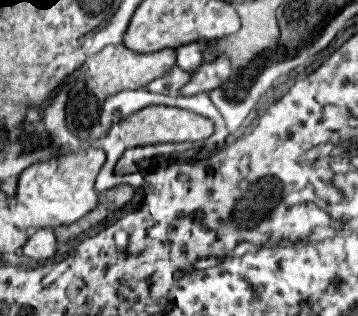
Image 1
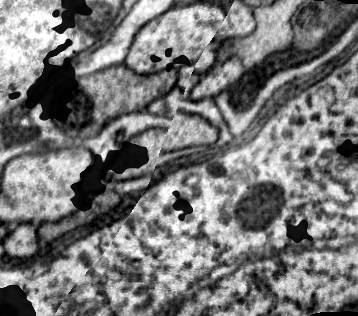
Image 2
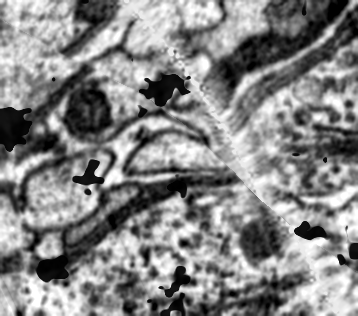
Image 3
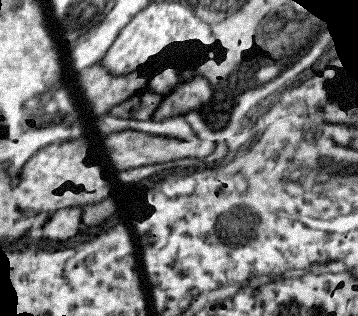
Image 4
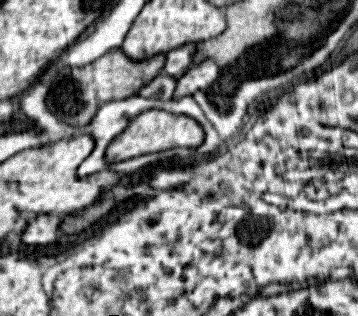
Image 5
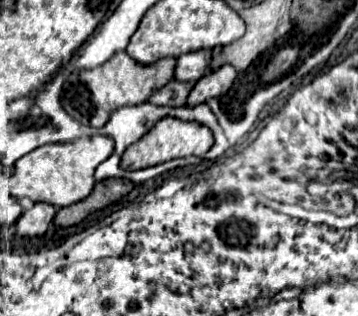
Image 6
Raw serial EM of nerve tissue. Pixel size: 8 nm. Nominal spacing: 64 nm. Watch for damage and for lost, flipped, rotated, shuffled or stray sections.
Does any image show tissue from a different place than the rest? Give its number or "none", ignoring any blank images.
none

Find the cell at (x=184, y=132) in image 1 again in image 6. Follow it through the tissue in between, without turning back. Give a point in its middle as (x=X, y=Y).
(x=168, y=139)

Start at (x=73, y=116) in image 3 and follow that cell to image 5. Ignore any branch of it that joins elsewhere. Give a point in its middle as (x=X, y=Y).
(x=77, y=95)

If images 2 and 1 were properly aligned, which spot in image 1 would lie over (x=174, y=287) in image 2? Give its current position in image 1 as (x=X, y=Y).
(x=163, y=303)

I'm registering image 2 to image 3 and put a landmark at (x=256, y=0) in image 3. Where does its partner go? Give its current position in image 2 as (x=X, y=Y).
(x=282, y=9)

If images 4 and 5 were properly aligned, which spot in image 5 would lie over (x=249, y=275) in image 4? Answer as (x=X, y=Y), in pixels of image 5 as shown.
(x=262, y=275)

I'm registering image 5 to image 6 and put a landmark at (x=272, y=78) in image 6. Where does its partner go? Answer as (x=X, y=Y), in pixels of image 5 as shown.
(x=260, y=75)

